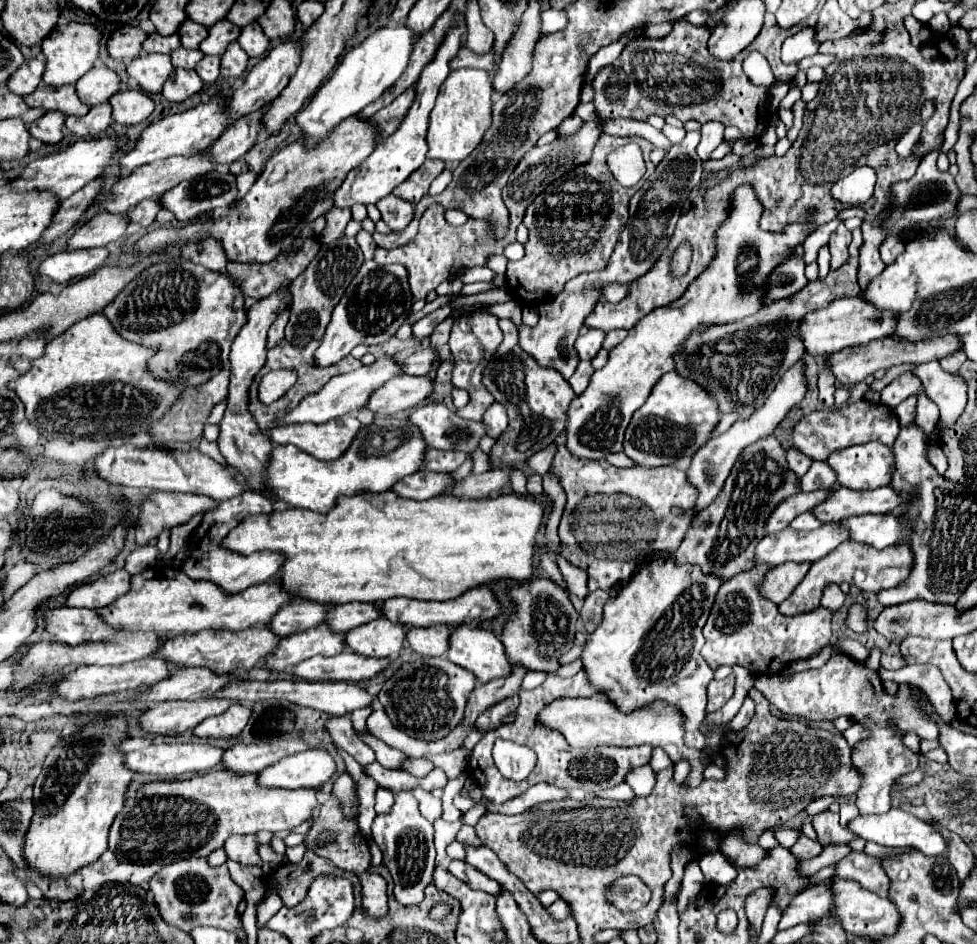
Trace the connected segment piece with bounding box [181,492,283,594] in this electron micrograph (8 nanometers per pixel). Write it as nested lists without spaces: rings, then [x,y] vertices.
[[[243,492],[239,496],[219,502],[217,510],[211,510],[209,514],[203,516],[201,526],[191,538],[191,556],[181,566],[181,570],[193,580],[217,582],[217,586],[221,586],[221,590],[225,590],[227,594],[237,594],[253,584],[261,584],[261,582],[267,582],[269,578],[275,578],[275,574],[281,570],[281,560],[283,560],[281,554],[257,552],[257,554],[243,556],[243,554],[233,554],[219,546],[221,538],[225,538],[225,534],[233,526],[237,526],[247,514],[269,514],[271,510],[273,510],[273,504],[269,502],[269,498],[263,498],[261,494],[255,494],[255,492]]]

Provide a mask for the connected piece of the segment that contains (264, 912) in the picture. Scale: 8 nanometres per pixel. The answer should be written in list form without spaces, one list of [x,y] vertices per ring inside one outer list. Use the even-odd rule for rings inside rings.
[[[277,894],[269,896],[269,900],[267,900],[265,904],[257,906],[257,926],[259,926],[259,928],[263,928],[263,926],[265,926],[265,922],[267,922],[267,918],[275,916],[275,912],[277,912],[281,906],[283,906],[283,904],[281,904],[281,898],[279,898]]]

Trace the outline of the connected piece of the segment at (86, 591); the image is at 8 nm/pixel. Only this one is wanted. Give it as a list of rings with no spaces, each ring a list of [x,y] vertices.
[[[115,570],[111,574],[99,576],[93,582],[77,586],[67,596],[67,606],[79,606],[79,608],[103,608],[109,606],[117,596],[125,594],[129,590],[129,574],[125,570]]]

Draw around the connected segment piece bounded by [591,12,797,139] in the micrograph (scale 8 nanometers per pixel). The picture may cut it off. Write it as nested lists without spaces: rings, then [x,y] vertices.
[[[767,12],[759,36],[747,46],[745,52],[741,52],[731,62],[721,62],[713,58],[707,52],[709,30],[705,26],[695,28],[685,20],[675,22],[667,38],[649,40],[637,36],[625,46],[623,54],[615,64],[603,68],[593,80],[591,86],[595,92],[593,96],[595,114],[601,120],[617,118],[647,120],[651,114],[655,116],[671,114],[681,122],[697,120],[701,124],[709,120],[719,120],[725,126],[737,126],[746,139],[758,138],[767,128],[767,108],[765,108],[767,88],[751,84],[741,64],[749,56],[749,50],[757,50],[767,58],[775,76],[779,76],[781,80],[791,80],[797,74],[797,66],[795,64],[787,66],[781,62],[783,36],[785,30],[781,30],[775,22],[775,16]]]

